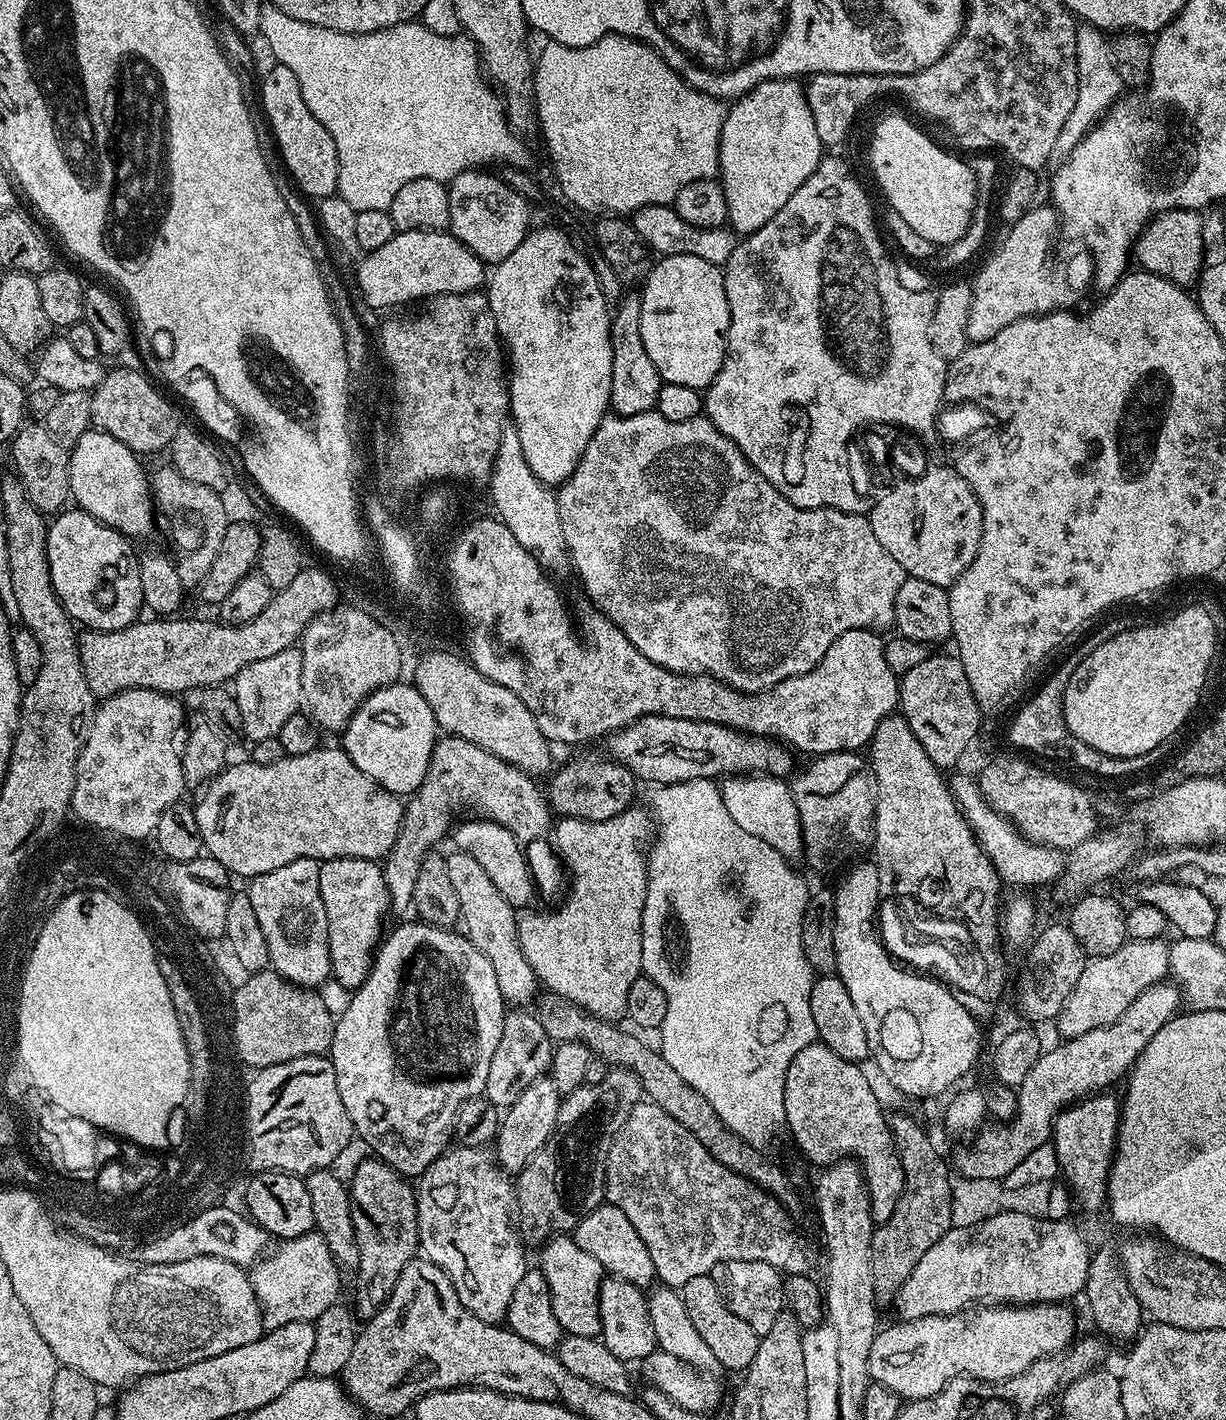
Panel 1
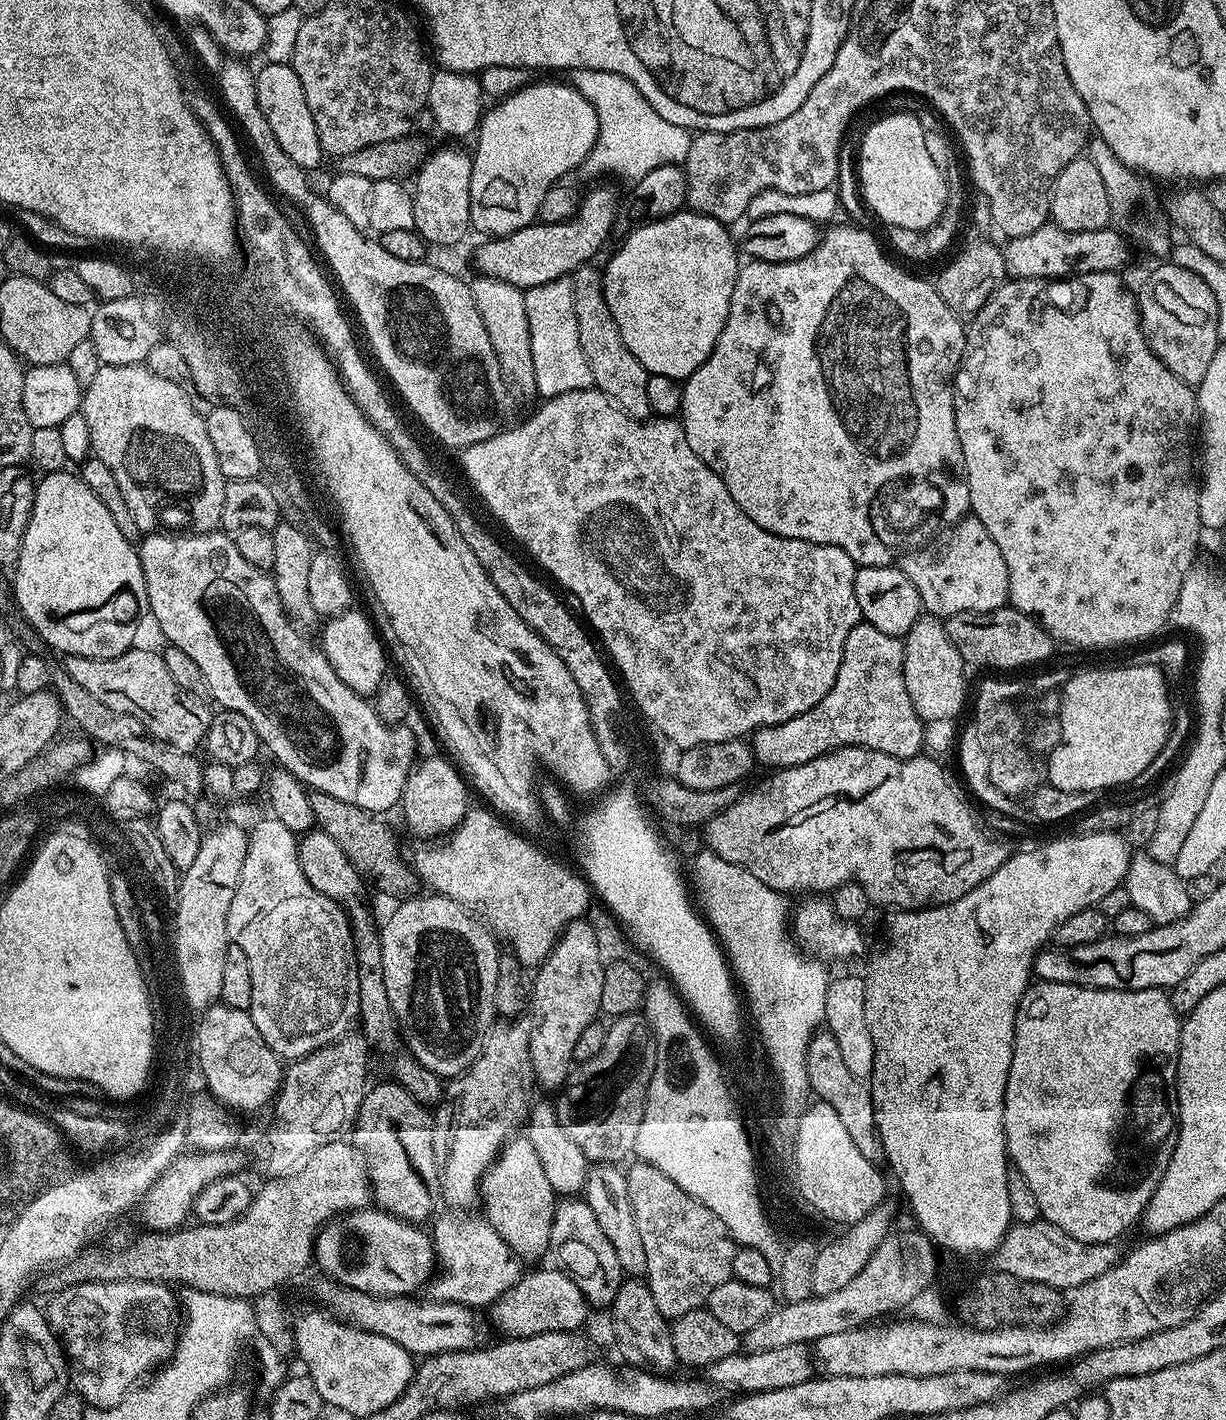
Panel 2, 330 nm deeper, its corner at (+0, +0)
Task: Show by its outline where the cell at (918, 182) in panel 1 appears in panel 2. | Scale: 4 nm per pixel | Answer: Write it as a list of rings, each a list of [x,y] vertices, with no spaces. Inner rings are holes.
[[[896,112],[893,116],[884,116],[876,120],[864,132],[864,141],[860,144],[860,188],[864,191],[864,200],[872,207],[872,212],[885,225],[902,226],[907,230],[922,231],[930,227],[943,214],[947,205],[947,182],[941,165],[936,165],[932,152],[928,149],[928,140],[924,137],[924,128],[916,116],[908,112]]]

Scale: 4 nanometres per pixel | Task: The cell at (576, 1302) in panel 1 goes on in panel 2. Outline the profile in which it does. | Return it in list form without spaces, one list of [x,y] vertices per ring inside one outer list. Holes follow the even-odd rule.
[[[516,1134],[500,1149],[500,1155],[480,1179],[479,1199],[484,1200],[484,1212],[487,1222],[510,1246],[510,1250],[521,1261],[536,1260],[545,1251],[549,1251],[552,1239],[550,1230],[558,1197],[550,1186],[542,1162],[534,1146],[530,1146],[527,1135]]]

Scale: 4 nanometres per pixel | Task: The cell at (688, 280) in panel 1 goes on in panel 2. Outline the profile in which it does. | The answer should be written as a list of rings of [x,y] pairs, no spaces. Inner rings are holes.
[[[681,210],[673,216],[633,227],[620,249],[609,258],[608,265],[603,265],[606,306],[610,306],[610,314],[614,314],[618,330],[622,330],[622,342],[630,346],[630,354],[634,354],[650,374],[666,374],[666,378],[683,382],[710,358],[718,334],[722,334],[722,326],[726,326],[730,294],[734,294],[734,282],[742,267],[737,241],[735,244],[728,232],[731,231],[719,220],[701,212]]]

